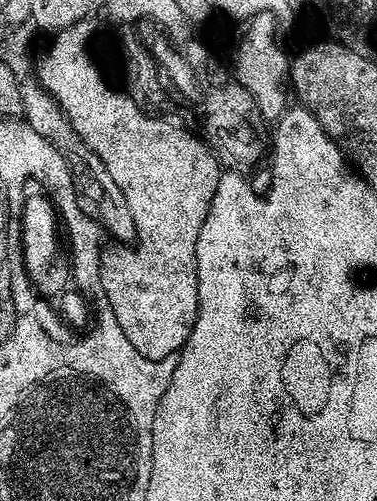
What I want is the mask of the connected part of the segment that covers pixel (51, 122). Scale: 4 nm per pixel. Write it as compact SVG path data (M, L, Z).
M31 77L22 79L20 95L23 96L24 112L23 120L39 134L43 136L59 153L69 165L72 172L73 183L78 194L82 198L85 208L102 226L102 229L114 237L114 241L121 244L132 243L137 236L134 216L131 214L130 205L122 192L115 178L111 176L110 170L99 156L92 152L91 148L77 130L71 124L65 110L54 100L45 89L42 88L39 80Z

